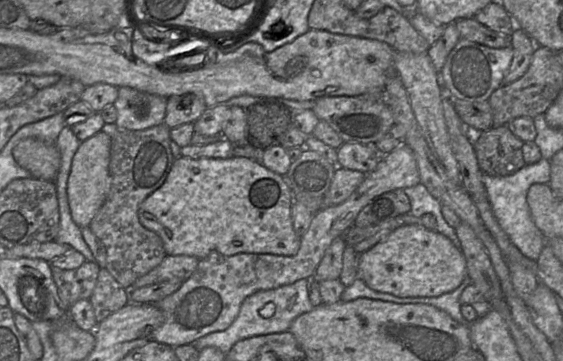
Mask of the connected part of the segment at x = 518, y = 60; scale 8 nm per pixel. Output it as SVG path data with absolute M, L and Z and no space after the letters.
M515 27L510 35L513 59L505 73L502 84L517 80L527 71L536 45L534 40L520 27Z

